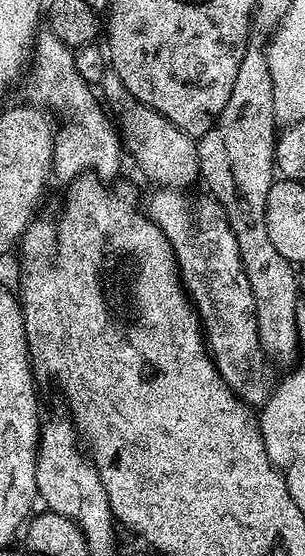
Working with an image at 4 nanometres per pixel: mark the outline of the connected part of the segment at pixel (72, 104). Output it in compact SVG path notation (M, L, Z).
M50 30L40 31L36 35L36 42L33 47L33 63L30 65L25 83L26 101L32 106L38 106L40 109L46 109L59 112L65 116L70 124L60 127L56 131L54 138L54 150L52 160L52 177L62 184L70 184L78 177L88 173L89 168L93 168L92 173L106 182L114 181L120 174L125 157L125 148L120 138L116 125L111 124L106 112L103 110L100 102L97 100L94 87L91 87L87 81L83 80L80 70L76 66L75 53L72 47L62 44Z

